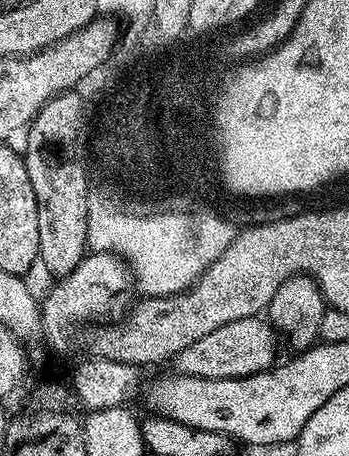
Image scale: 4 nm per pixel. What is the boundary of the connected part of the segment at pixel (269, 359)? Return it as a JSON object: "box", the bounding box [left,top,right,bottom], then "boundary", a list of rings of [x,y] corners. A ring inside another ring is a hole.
{"box":[172,316,280,379],"boundary":[[[265,316],[236,319],[236,323],[224,323],[224,327],[216,327],[216,331],[204,335],[204,339],[196,339],[196,343],[184,347],[184,351],[174,356],[172,369],[174,373],[204,379],[247,377],[262,373],[275,364],[278,341],[280,345],[279,334]]]}

